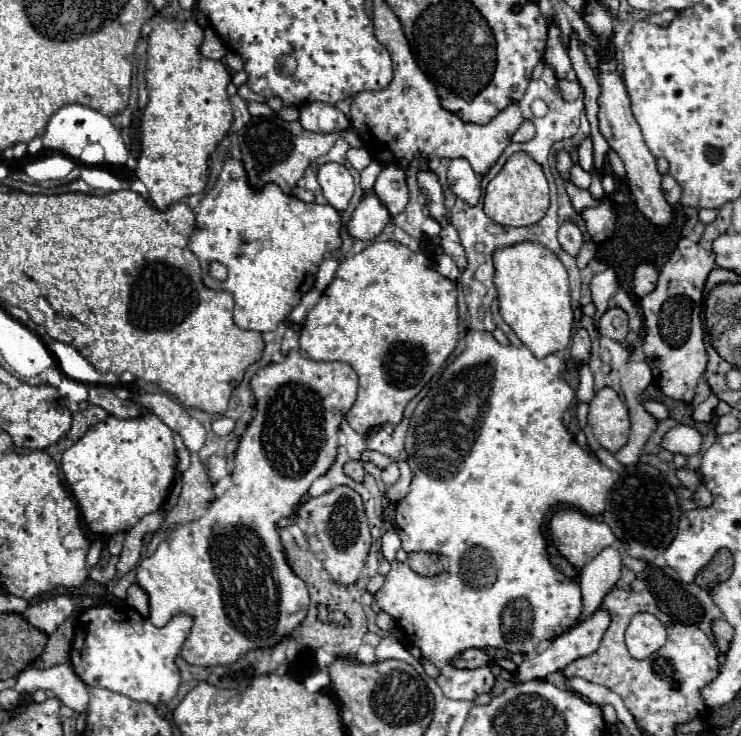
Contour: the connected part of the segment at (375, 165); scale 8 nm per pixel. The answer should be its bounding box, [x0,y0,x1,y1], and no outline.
[361,161,383,195]

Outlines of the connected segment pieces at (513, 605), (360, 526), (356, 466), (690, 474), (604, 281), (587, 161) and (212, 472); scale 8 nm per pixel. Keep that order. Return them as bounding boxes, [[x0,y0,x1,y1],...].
[[375,331,617,701],[295,487,371,585],[345,461,365,483],[677,469,701,491],[591,267,617,329],[577,137,593,171],[209,455,227,483]]

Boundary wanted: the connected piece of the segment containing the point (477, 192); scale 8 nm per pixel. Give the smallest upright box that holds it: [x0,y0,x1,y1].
[447,159,481,205]

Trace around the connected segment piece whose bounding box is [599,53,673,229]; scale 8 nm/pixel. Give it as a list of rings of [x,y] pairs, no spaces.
[[[613,53],[609,55],[609,59],[605,63],[599,63],[599,85],[601,85],[601,97],[599,97],[599,131],[607,139],[609,147],[625,163],[629,187],[631,187],[631,193],[635,195],[637,209],[655,227],[659,227],[659,229],[661,227],[669,227],[671,221],[673,221],[673,209],[671,209],[671,205],[663,197],[663,191],[661,191],[661,173],[657,171],[655,157],[649,153],[649,149],[647,149],[647,145],[643,141],[641,129],[639,129],[639,125],[637,125],[637,121],[635,121],[635,117],[631,113],[629,95],[625,91],[625,83],[621,79],[621,75],[615,69]]]

